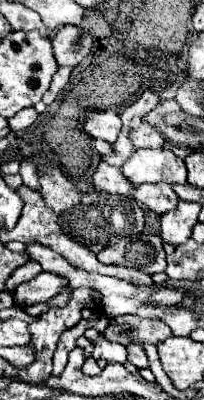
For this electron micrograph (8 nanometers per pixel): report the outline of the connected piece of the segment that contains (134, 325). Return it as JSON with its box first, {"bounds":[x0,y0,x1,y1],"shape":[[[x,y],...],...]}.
{"bounds":[103,316,171,346],"shape":[[[117,316],[111,320],[107,330],[103,332],[107,340],[119,342],[123,346],[127,344],[159,344],[161,340],[167,340],[171,336],[169,326],[161,324],[159,320],[139,318],[139,316]]]}

